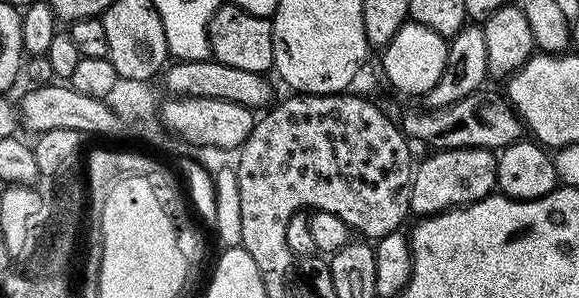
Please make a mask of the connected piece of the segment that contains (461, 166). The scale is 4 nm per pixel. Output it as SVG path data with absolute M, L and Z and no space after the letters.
M439 148L434 152L438 153L413 166L409 212L415 218L433 217L435 213L469 205L471 201L479 201L495 192L494 172L498 159L491 150Z

